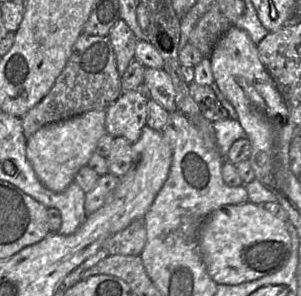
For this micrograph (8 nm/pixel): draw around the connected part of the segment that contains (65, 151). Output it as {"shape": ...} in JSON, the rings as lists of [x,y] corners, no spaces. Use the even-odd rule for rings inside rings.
{"shape":[[[91,110],[44,125],[29,137],[26,156],[43,185],[51,191],[62,192],[74,182],[76,173],[96,152],[100,138],[107,134],[105,119],[105,110]]]}

